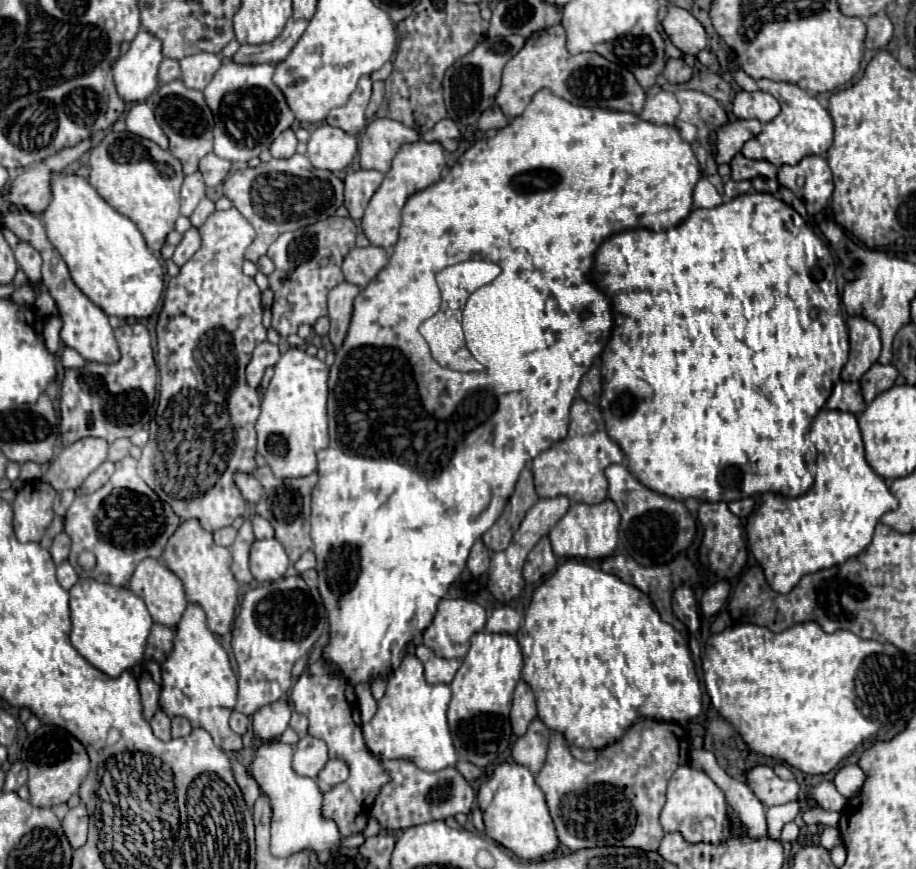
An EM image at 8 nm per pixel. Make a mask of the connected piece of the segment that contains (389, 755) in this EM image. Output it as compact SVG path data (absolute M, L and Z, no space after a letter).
M405 655L399 669L395 669L387 679L387 691L377 703L375 717L363 725L367 747L381 759L413 761L423 771L441 771L445 767L457 765L459 755L453 747L445 715L449 699L449 685L429 685L423 677L421 661L415 655Z

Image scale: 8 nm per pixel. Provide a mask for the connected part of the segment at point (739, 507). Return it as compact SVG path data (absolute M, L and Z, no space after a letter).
M751 497L729 503L729 511L733 511L733 515L737 515L739 519L745 519L753 509L755 509L755 501Z

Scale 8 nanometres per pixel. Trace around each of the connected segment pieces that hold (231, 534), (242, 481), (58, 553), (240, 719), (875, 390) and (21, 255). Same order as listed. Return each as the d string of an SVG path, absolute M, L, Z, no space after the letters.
M223 527L219 531L213 533L213 539L217 545L223 545L223 547L231 547L233 545L233 539L237 537L237 531L233 527Z
M237 473L235 475L235 485L237 485L237 489L241 491L241 495L243 495L243 499L247 503L257 503L259 501L263 487L261 487L261 483L253 475Z
M59 533L53 541L53 547L51 547L51 557L55 561L55 565L61 565L63 561L67 561L69 557L69 549L71 549L71 541L65 533Z
M233 711L231 713L231 729L237 733L237 735L245 735L245 731L247 731L247 725L249 725L249 719L243 715L243 713L237 713L237 711Z
M875 363L863 377L861 377L861 389L863 389L863 399L865 403L871 403L879 393L887 391L889 387L895 385L897 379L897 369L893 365L881 365Z
M19 241L13 251L15 251L15 259L17 259L19 267L25 271L27 279L31 283L39 283L41 281L41 255L39 255L39 251L25 241Z

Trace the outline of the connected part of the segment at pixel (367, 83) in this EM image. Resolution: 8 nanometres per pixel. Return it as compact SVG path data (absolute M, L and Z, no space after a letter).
M361 77L355 93L347 101L347 105L339 109L331 109L327 115L327 123L333 127L339 127L347 131L349 135L359 135L367 121L365 121L365 109L371 97L371 77Z

